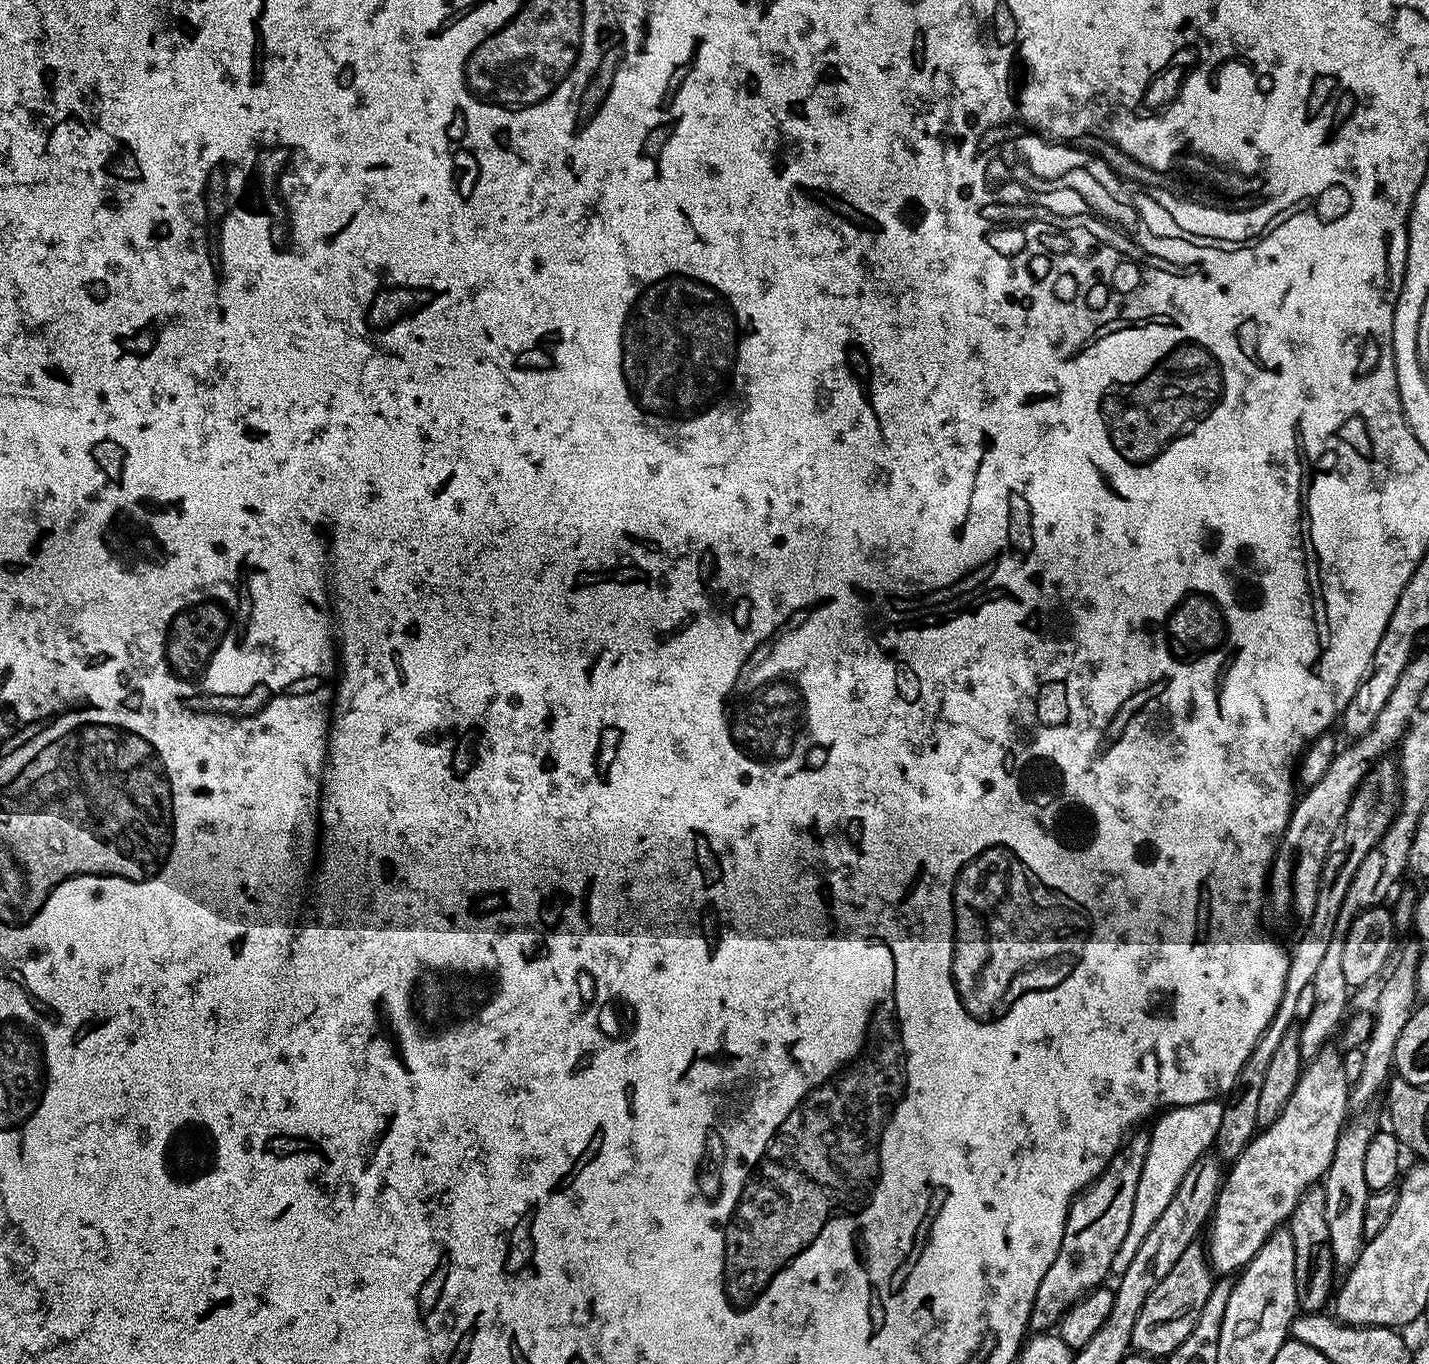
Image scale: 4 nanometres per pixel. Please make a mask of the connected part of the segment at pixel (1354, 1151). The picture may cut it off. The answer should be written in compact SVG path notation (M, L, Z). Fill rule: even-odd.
M1356 1114L1345 1123L1338 1142L1334 1146L1334 1158L1324 1175L1322 1187L1326 1194L1326 1230L1330 1230L1332 1263L1337 1269L1347 1270L1360 1256L1366 1243L1362 1230L1362 1217L1366 1214L1368 1187L1365 1177L1366 1149L1370 1138L1378 1131L1378 1124L1368 1114Z

